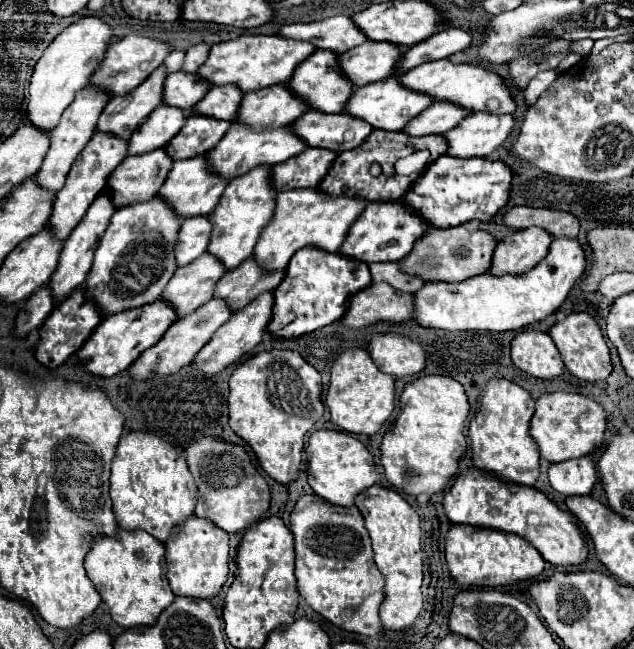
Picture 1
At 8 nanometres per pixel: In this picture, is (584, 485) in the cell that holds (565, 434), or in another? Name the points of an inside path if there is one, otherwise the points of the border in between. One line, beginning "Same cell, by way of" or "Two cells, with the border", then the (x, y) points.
Two cells, with the border (550, 464), (558, 463), (561, 461), (568, 461), (569, 459), (580, 459), (581, 457), (591, 454)

